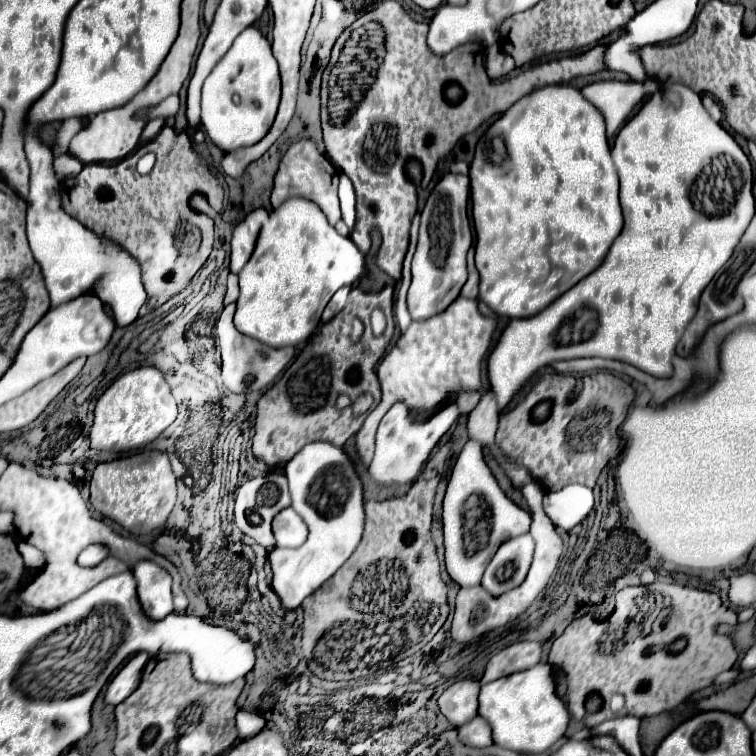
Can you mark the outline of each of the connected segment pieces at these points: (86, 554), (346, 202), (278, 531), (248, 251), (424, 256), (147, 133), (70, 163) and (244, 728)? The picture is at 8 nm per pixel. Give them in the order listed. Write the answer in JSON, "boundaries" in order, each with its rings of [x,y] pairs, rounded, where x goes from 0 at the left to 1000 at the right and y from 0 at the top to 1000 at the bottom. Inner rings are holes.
{"boundaries":[[[[119,722],[116,728],[111,728],[111,730],[103,735],[103,746],[106,746],[106,749],[127,749],[127,746],[135,743],[140,735],[143,735],[143,730],[140,730],[138,722]]],[[[450,230],[450,272],[452,272],[452,291],[458,294],[466,310],[468,294],[471,294],[471,257],[468,257],[466,241],[455,230]]],[[[376,672],[368,677],[360,690],[360,701],[370,725],[394,725],[407,709],[407,698],[389,672]]],[[[336,278],[331,280],[307,307],[307,333],[304,333],[304,360],[315,362],[323,349],[331,344],[333,333],[336,333],[336,323],[339,315],[344,310],[347,294],[354,291],[354,280],[352,278]]],[[[595,228],[574,246],[556,283],[556,315],[545,341],[545,376],[540,384],[540,410],[548,423],[563,423],[593,407],[619,368],[616,333],[624,325],[624,304],[616,283],[619,251],[619,233]]],[[[206,156],[206,159],[198,159],[193,167],[190,167],[190,172],[188,172],[188,180],[185,180],[185,193],[188,190],[193,190],[193,188],[198,188],[209,175],[212,175],[212,169],[217,167],[217,156]]],[[[85,204],[85,206],[71,210],[71,225],[74,225],[77,235],[101,234],[101,230],[106,230],[106,225],[108,225],[108,217]]],[[[319,937],[311,951],[317,979],[328,979],[352,963],[352,951],[340,942],[331,942]]]]}

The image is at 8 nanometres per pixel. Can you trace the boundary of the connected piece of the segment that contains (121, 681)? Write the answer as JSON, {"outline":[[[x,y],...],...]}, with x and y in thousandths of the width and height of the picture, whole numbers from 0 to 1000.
{"outline":[[[183,862],[177,865],[164,881],[161,886],[148,897],[148,902],[143,905],[140,910],[140,918],[138,918],[138,929],[146,931],[146,934],[156,934],[159,929],[164,929],[185,905],[185,897],[188,897],[188,886],[190,886],[190,878],[198,873],[198,865],[196,862]]]}

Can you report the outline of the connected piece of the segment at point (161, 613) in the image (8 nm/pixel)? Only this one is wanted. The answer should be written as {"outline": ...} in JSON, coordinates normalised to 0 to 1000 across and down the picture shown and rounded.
{"outline":[[[185,743],[180,746],[175,759],[183,770],[183,791],[196,817],[214,820],[230,810],[225,783],[228,765],[222,762],[222,757],[217,757],[217,751],[201,743]]]}

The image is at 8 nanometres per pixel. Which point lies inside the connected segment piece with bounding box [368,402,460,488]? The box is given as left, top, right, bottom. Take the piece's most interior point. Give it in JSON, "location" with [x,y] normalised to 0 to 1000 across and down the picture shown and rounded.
{"location":[533,590]}

